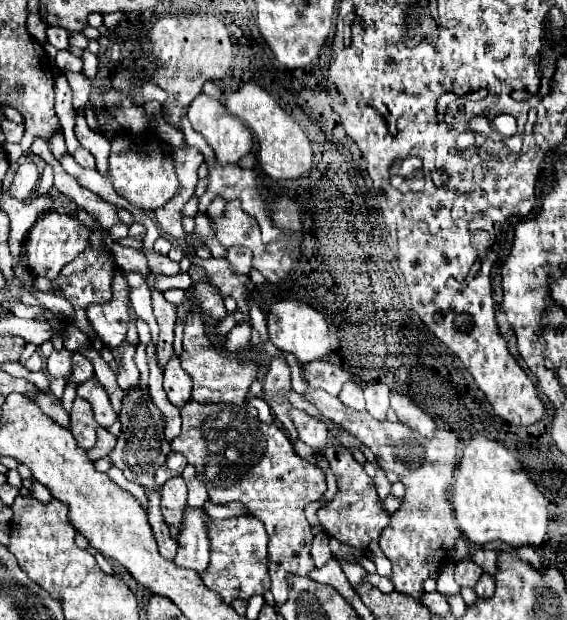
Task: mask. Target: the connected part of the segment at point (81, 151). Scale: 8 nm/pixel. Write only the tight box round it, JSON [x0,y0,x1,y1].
[73,147,95,169]

